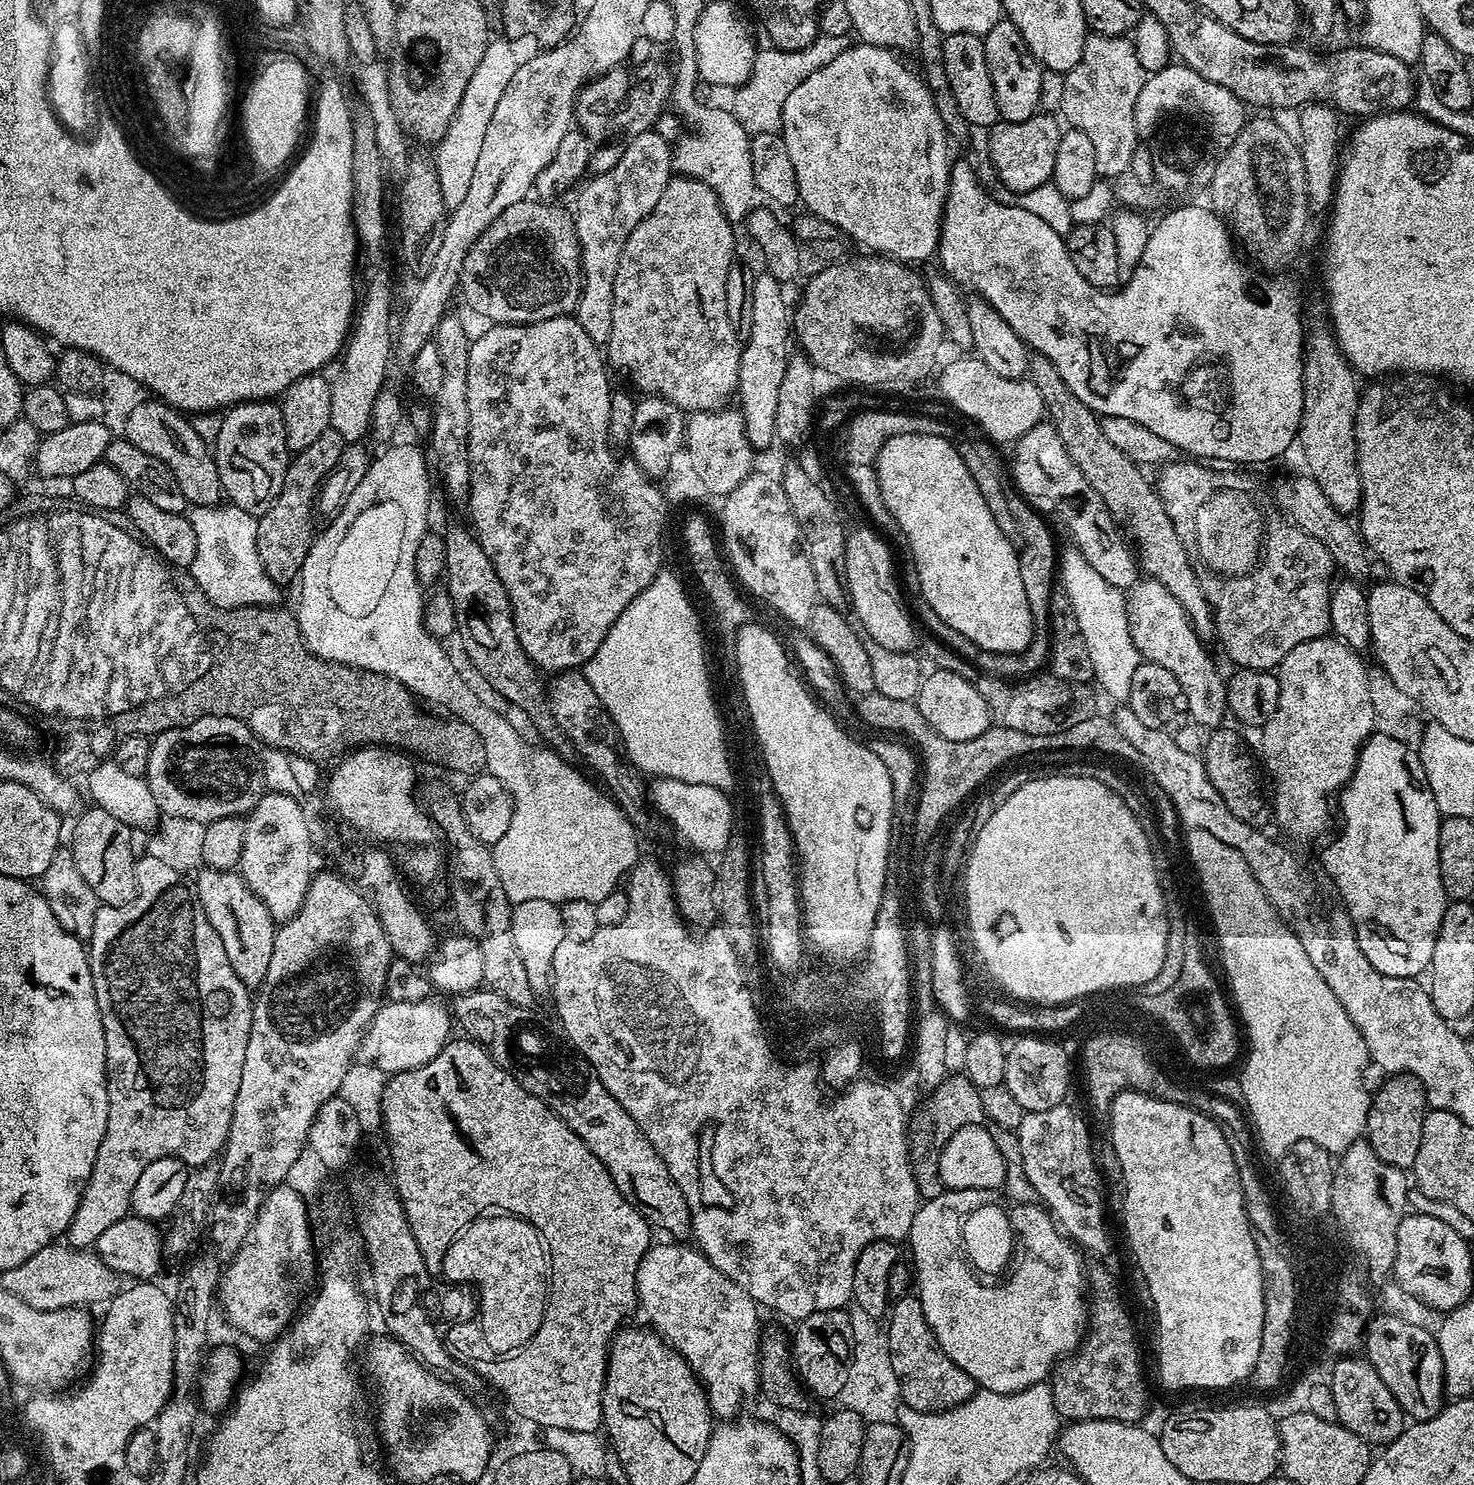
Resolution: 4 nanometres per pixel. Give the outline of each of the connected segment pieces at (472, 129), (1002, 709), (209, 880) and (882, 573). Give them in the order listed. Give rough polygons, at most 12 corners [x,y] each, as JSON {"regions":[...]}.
{"regions":[[[491,39],[435,147],[445,209],[470,190],[520,57]],[[1047,676],[977,683],[993,723],[1035,737],[1097,713],[1097,691]],[[201,867],[196,897],[256,990],[277,921],[239,871]],[[868,526],[847,537],[855,623],[891,652],[918,644],[892,573],[893,549]]]}

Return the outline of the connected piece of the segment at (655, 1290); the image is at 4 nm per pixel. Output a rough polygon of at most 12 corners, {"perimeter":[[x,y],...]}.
{"perimeter":[[684,1242],[638,1266],[639,1311],[713,1417],[758,1392],[761,1309]]}

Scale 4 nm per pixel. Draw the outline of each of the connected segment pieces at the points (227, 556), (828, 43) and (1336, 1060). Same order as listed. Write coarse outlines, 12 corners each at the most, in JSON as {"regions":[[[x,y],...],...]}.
{"regions":[[[230,502],[187,513],[190,575],[211,604],[258,608],[281,589],[258,558],[258,519]],[[817,35],[761,47],[730,110],[752,136],[780,132],[794,88],[850,47]],[[1189,831],[1265,1154],[1365,1135],[1366,1042],[1244,857]]]}

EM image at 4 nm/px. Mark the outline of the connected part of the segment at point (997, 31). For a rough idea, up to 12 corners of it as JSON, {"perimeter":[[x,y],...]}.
{"perimeter":[[1007,18],[982,38],[1000,120],[1041,111],[1045,68]]}

